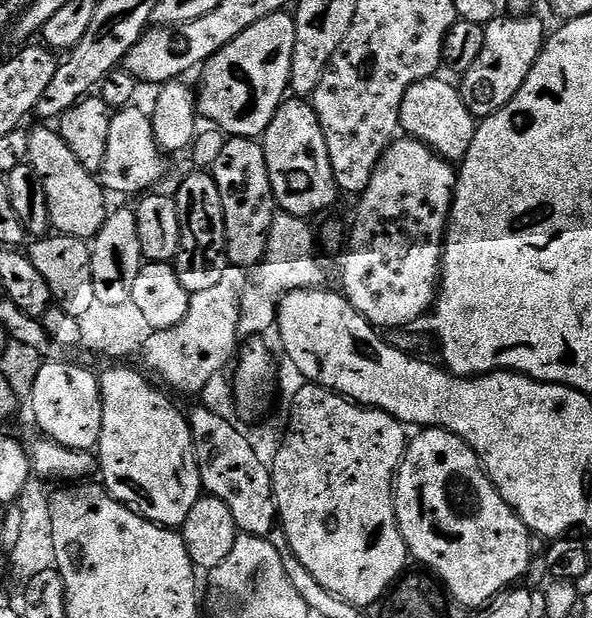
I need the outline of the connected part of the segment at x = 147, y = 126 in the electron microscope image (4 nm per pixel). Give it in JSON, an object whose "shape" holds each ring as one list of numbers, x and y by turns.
{"shape":[[137,105,122,107,113,115,111,137,107,145,105,164,99,178,106,192,118,191,121,195,137,195,148,192,165,175,165,159,157,139,153,135,153,120,137,108]]}

